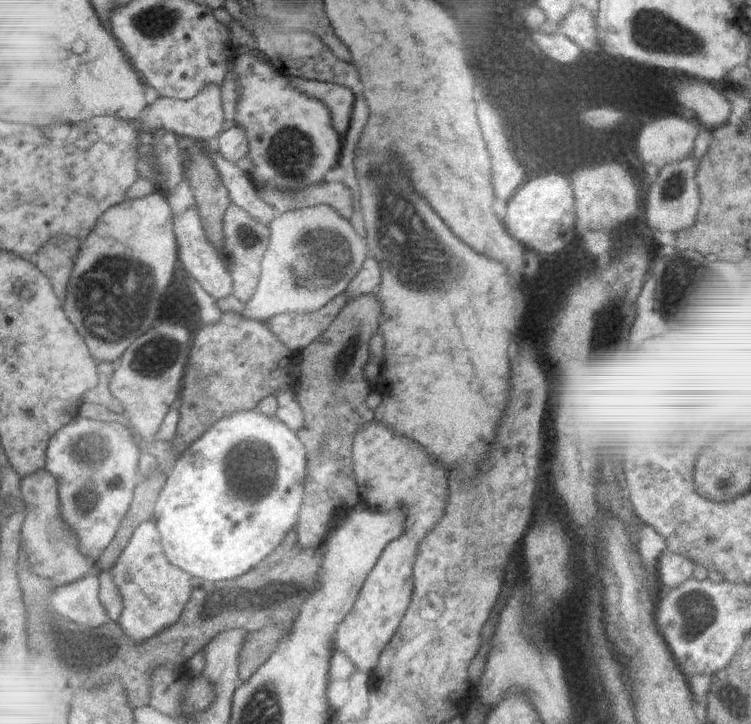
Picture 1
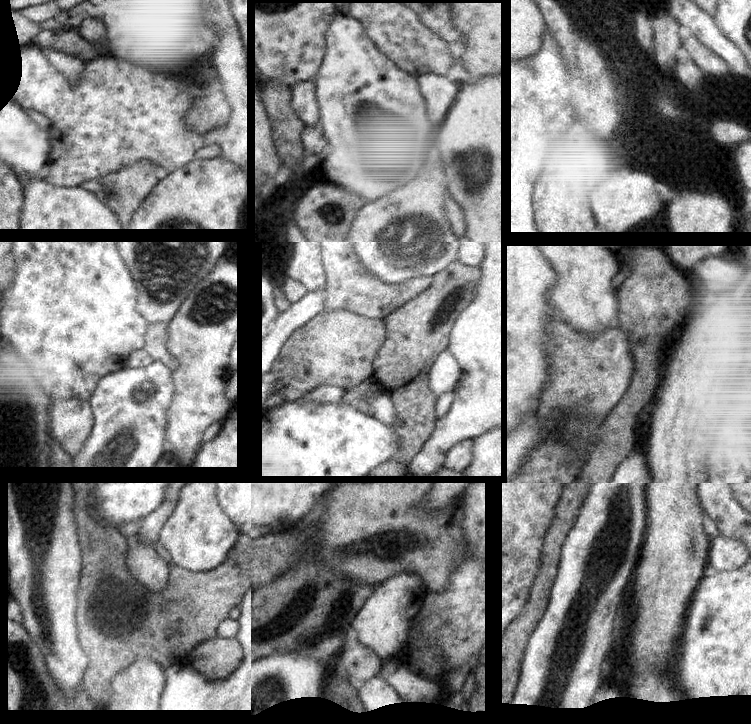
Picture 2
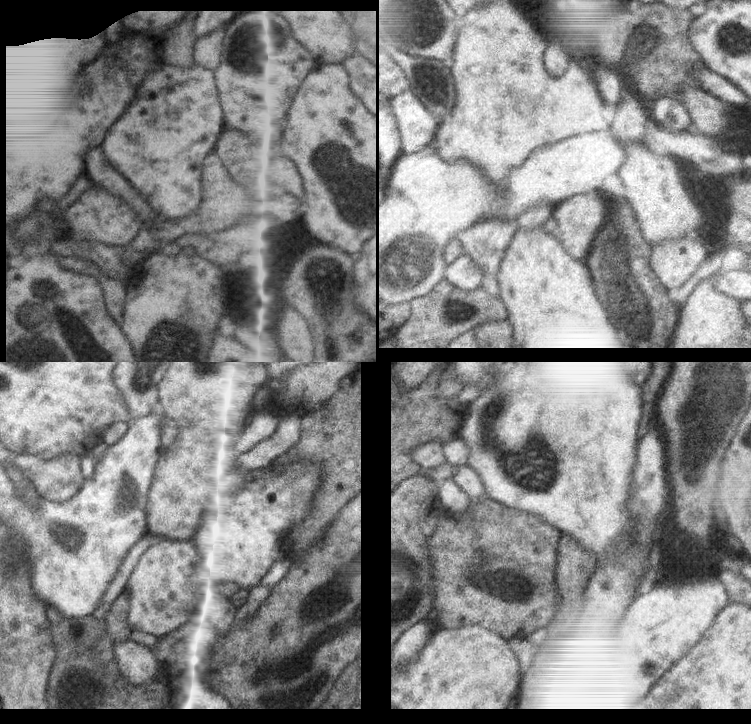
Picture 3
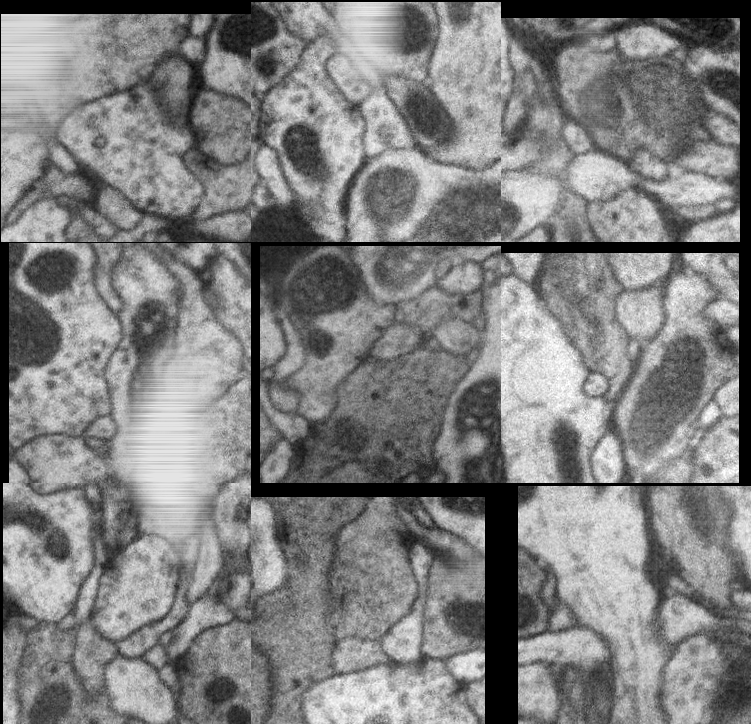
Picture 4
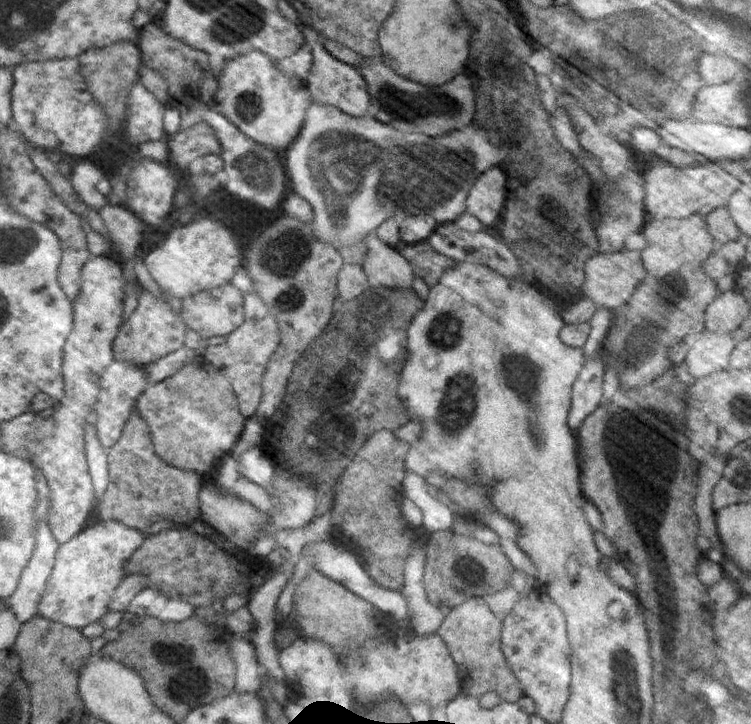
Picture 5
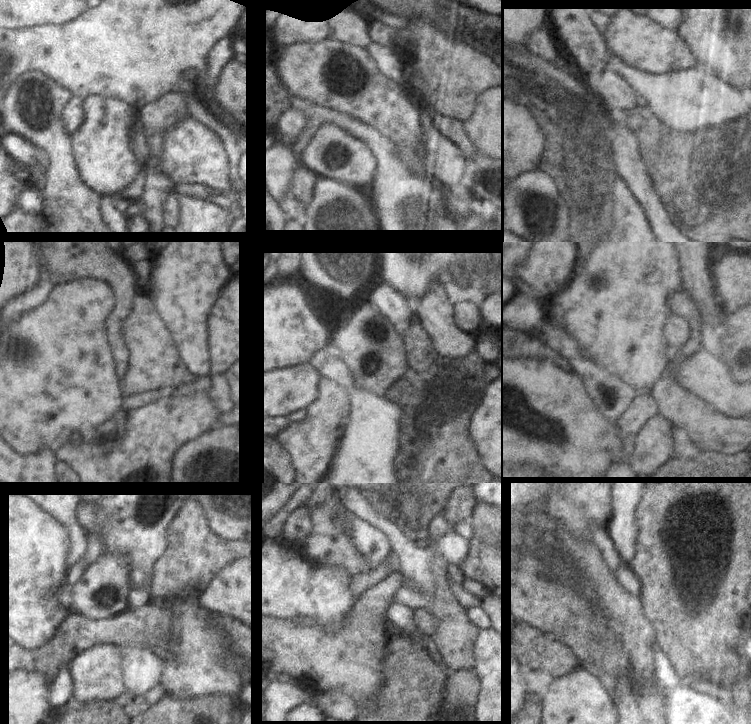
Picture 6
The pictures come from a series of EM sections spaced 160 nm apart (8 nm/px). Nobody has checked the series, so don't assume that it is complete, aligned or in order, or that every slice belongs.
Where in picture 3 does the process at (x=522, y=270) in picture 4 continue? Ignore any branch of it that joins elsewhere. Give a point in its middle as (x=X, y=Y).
(x=580, y=219)

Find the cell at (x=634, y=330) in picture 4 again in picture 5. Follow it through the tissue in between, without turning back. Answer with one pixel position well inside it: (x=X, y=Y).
(x=610, y=278)

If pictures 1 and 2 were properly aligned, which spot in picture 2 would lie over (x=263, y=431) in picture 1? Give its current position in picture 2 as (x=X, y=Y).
(x=336, y=403)

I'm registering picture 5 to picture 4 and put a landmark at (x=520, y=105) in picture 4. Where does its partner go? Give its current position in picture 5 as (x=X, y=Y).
(x=491, y=51)

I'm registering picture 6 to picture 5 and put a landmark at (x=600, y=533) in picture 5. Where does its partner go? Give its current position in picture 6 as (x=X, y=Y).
(x=655, y=621)

